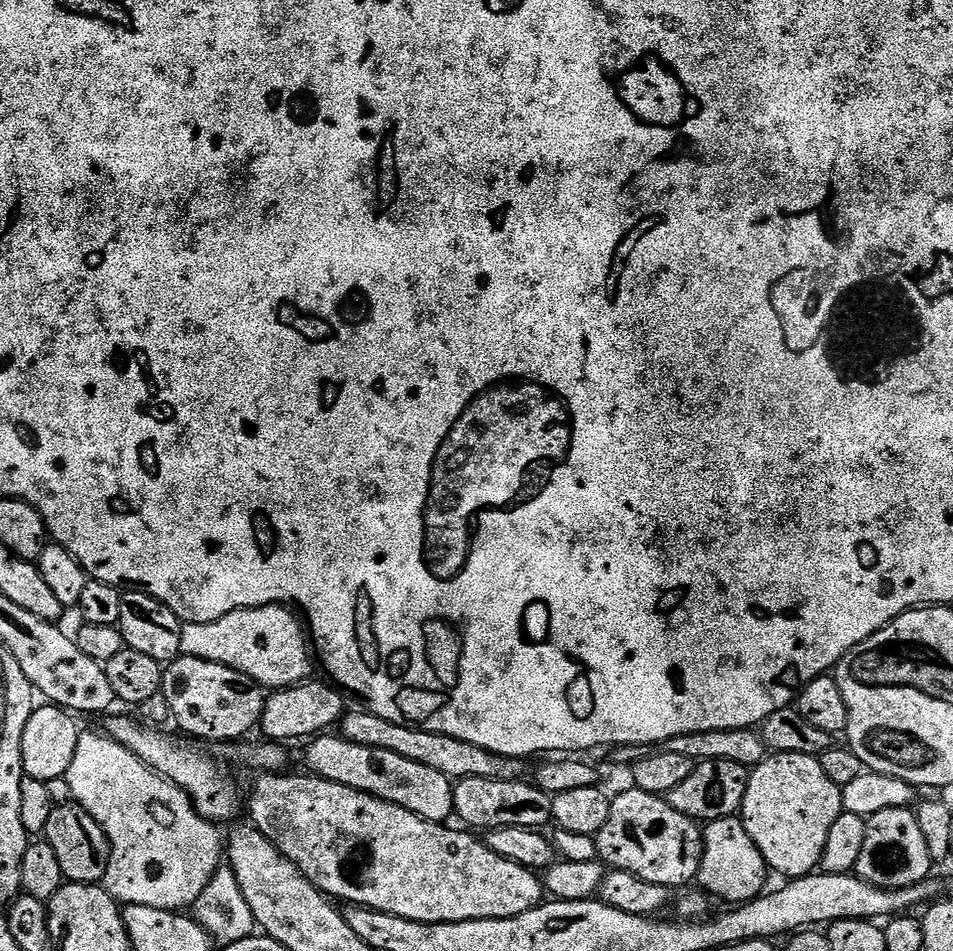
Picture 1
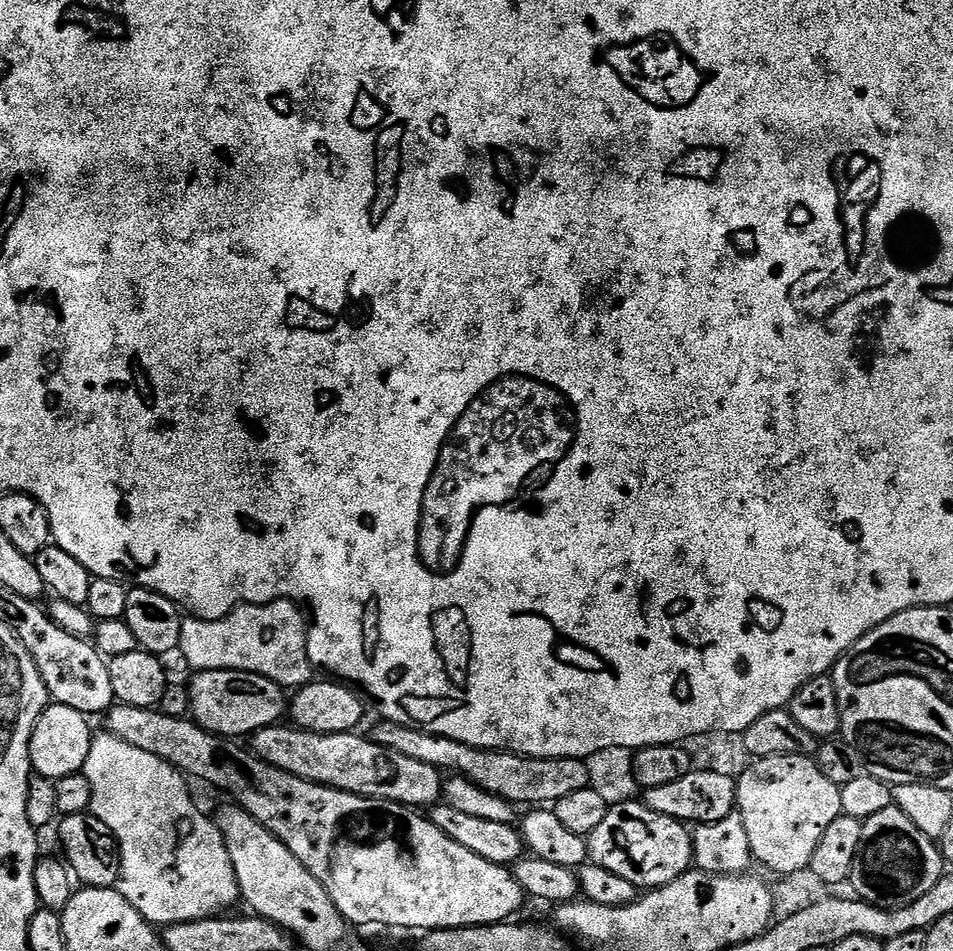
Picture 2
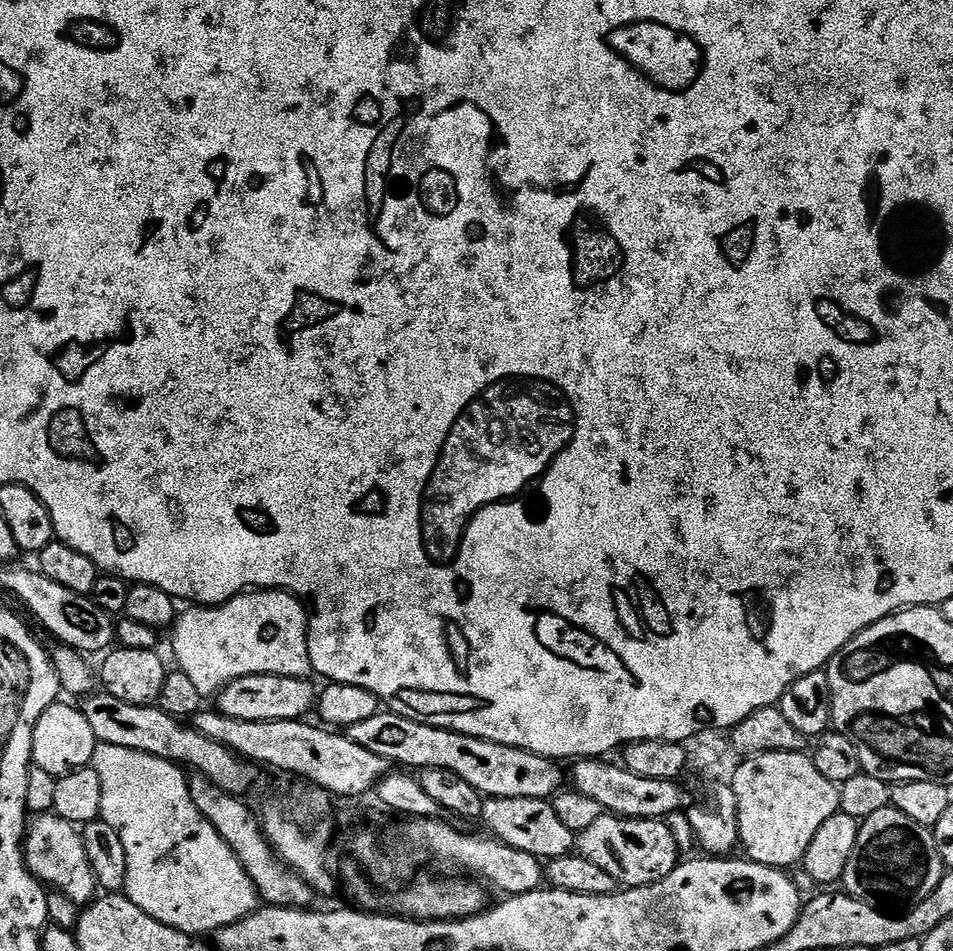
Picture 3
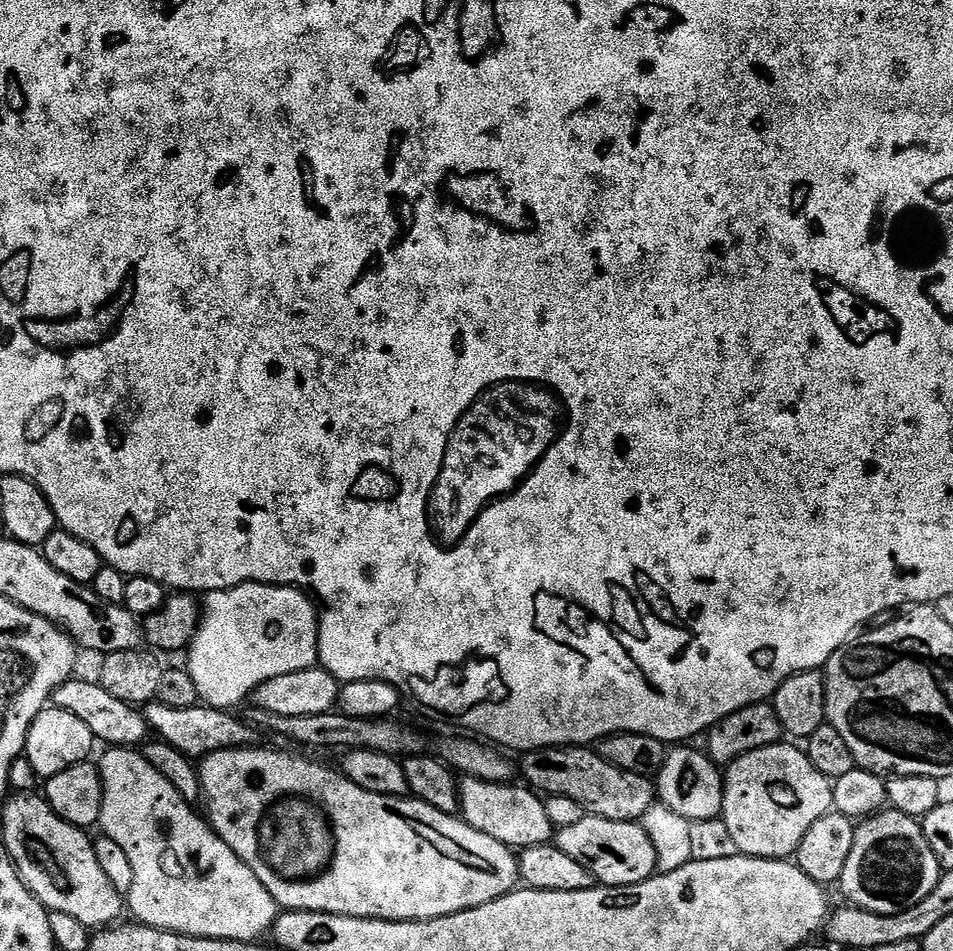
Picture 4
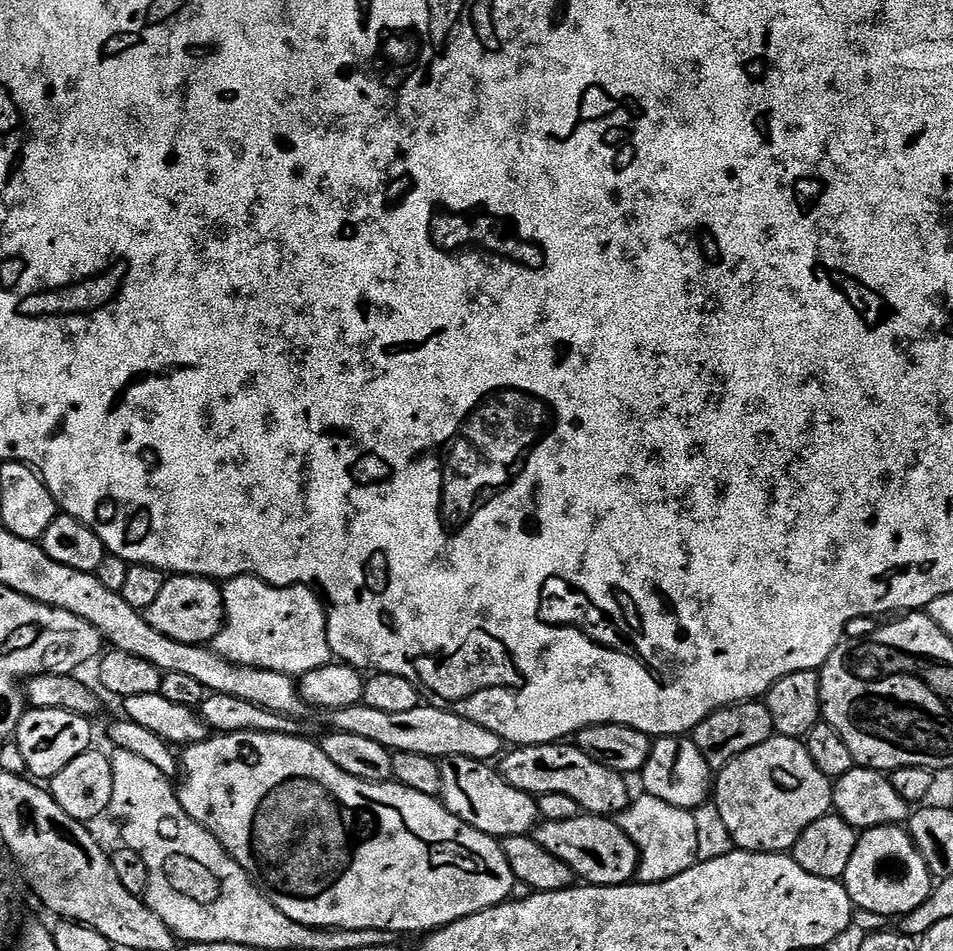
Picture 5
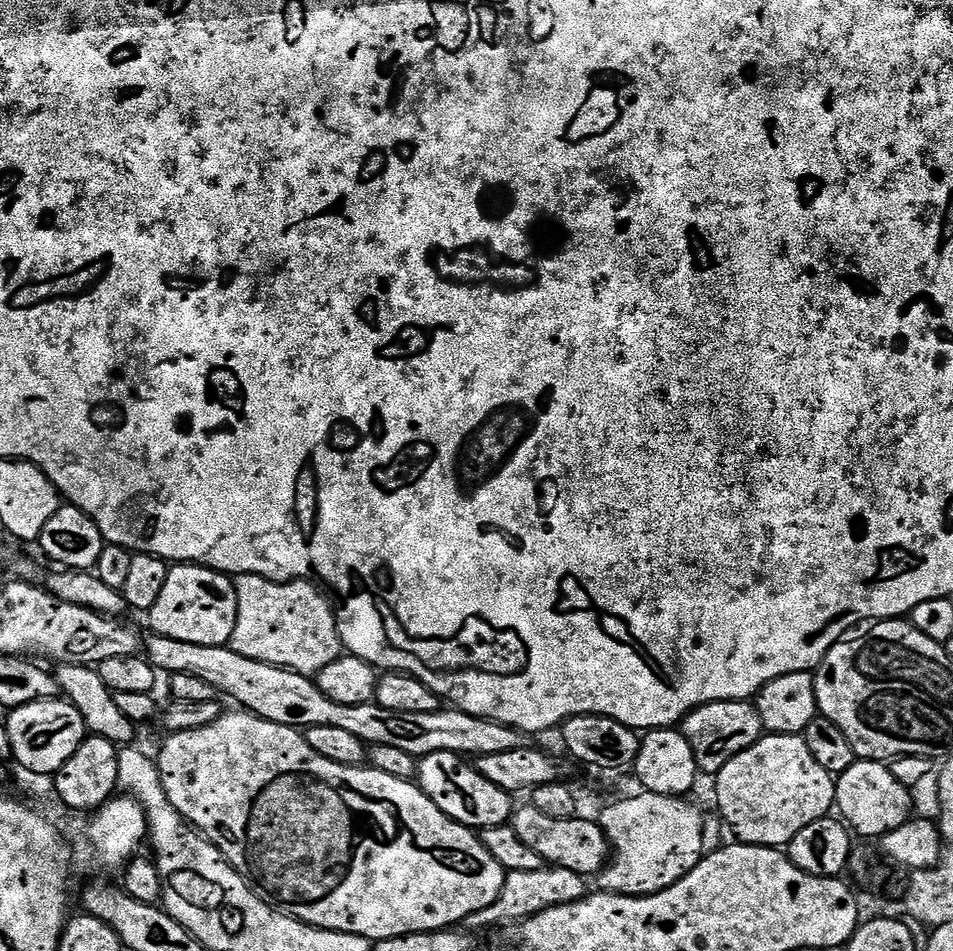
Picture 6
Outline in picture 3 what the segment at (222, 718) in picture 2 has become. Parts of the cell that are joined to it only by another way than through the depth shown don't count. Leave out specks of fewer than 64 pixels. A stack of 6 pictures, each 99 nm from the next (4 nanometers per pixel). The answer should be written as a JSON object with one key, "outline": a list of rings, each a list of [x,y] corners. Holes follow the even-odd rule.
{"outline":[[[254,674],[243,676],[221,688],[215,697],[215,707],[223,716],[238,718],[242,722],[282,722],[283,720],[304,720],[307,712],[317,707],[318,688],[312,685],[313,681],[299,676],[275,676],[274,674]]]}

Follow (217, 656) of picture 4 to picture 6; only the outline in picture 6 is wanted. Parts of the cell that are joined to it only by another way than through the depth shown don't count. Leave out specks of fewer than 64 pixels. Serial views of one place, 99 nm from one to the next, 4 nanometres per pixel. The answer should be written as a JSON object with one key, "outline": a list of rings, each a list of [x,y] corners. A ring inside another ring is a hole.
{"outline":[[[237,576],[234,583],[238,618],[230,647],[238,654],[305,674],[322,671],[342,655],[336,629],[337,613],[333,605],[332,608],[328,605],[329,597],[315,583],[303,580],[277,582],[261,576]]]}

